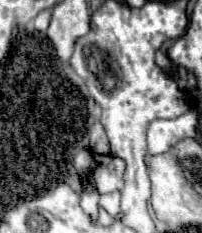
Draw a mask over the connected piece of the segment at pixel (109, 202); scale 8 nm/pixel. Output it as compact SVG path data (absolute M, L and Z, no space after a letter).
M107 193L107 195L103 195L101 199L99 199L99 205L111 215L111 217L115 217L117 213L119 213L119 193Z

